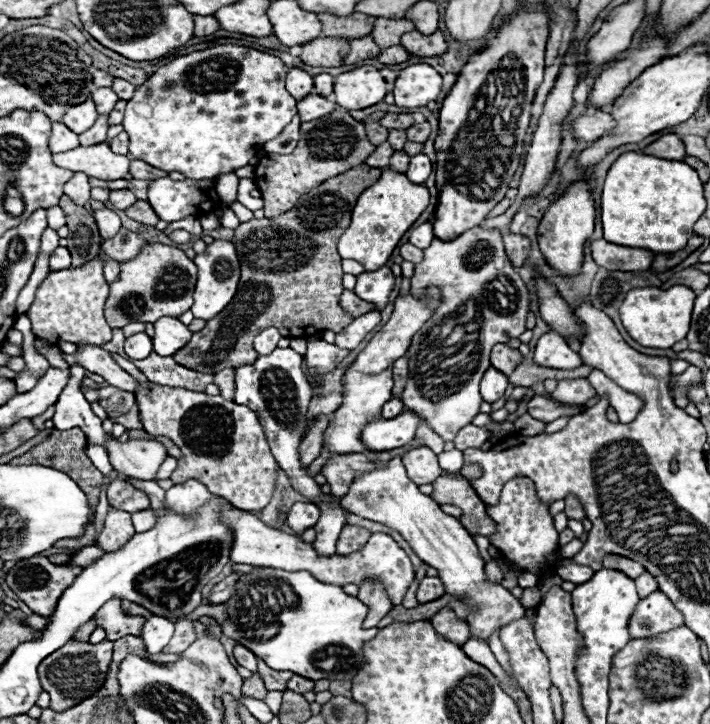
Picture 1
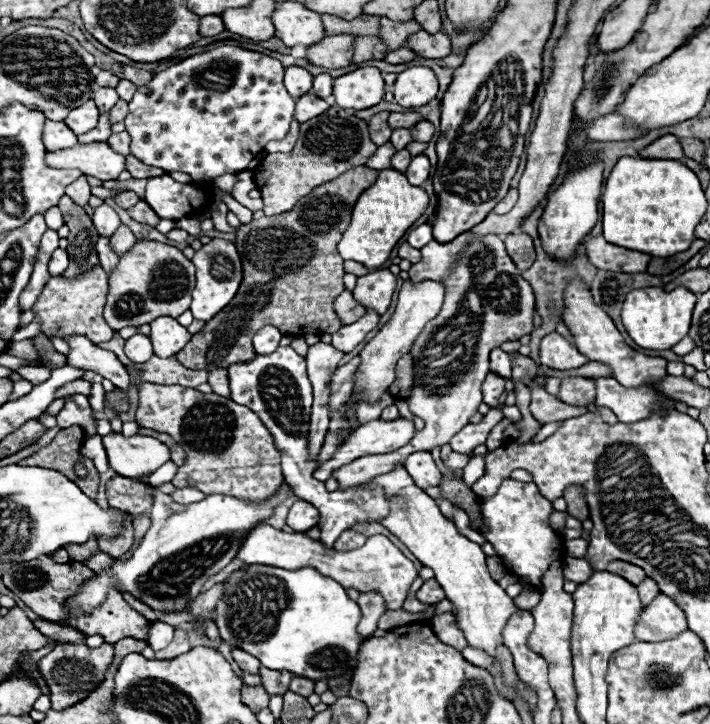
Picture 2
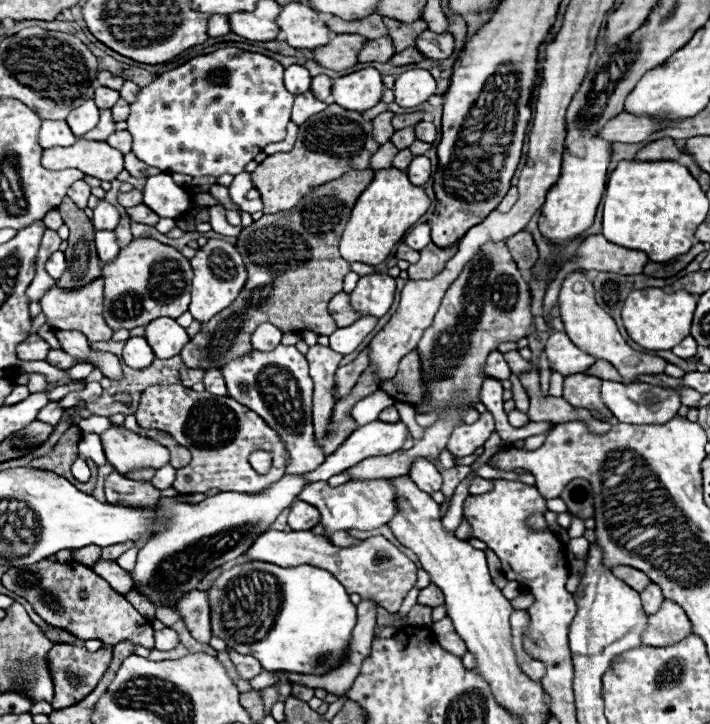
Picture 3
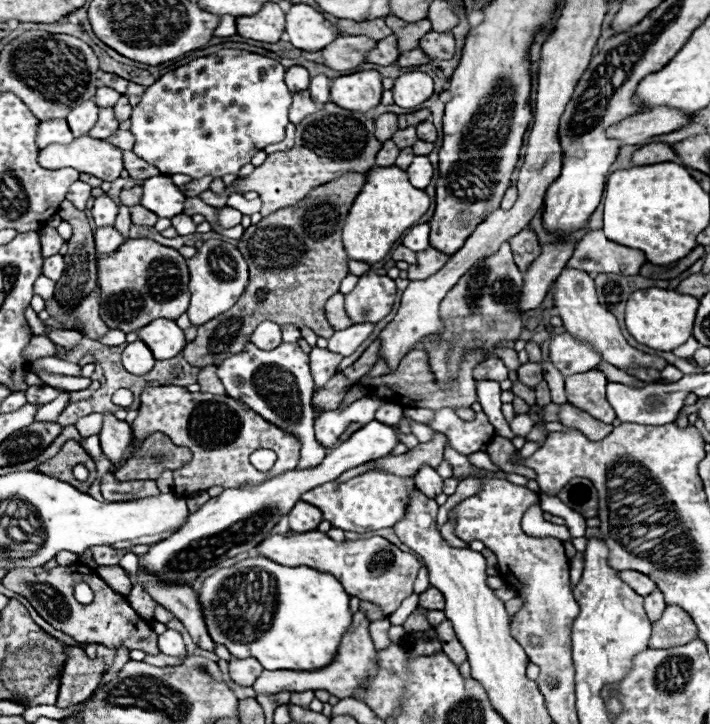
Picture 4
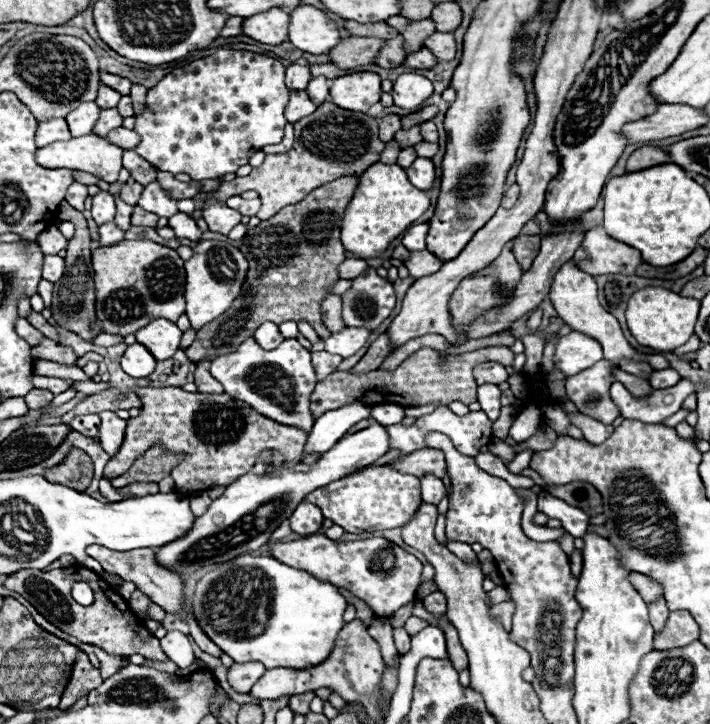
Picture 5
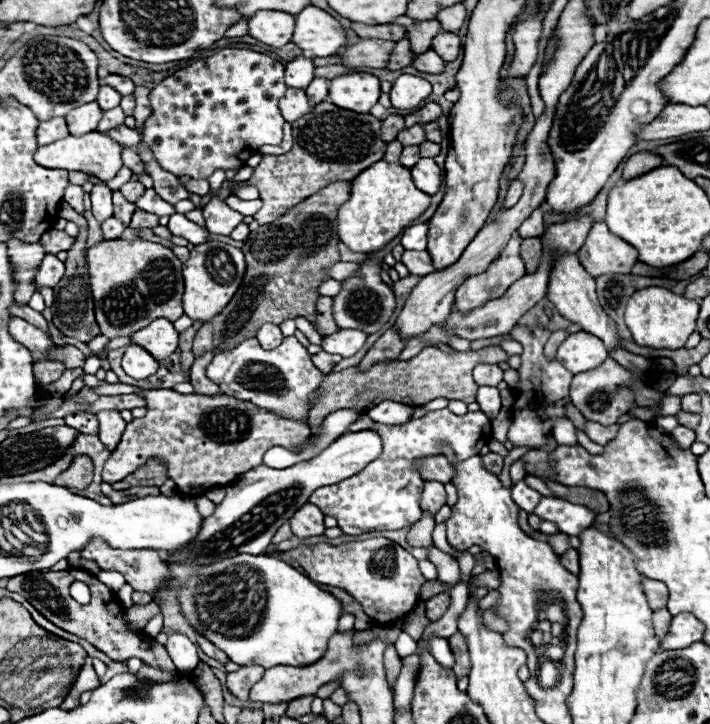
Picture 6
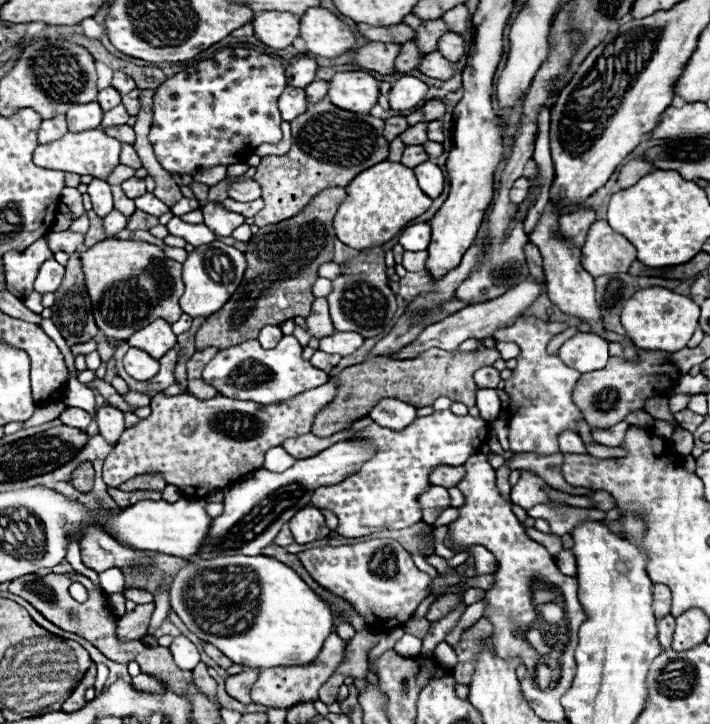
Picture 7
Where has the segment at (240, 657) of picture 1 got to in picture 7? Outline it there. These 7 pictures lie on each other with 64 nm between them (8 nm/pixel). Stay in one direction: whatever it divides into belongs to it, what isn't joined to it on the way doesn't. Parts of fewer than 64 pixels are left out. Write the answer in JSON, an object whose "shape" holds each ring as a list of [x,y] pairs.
{"shape":[[[246,668],[244,672],[230,676],[230,678],[226,680],[226,692],[228,692],[232,698],[240,700],[242,704],[250,704],[250,702],[252,702],[252,700],[250,700],[250,688],[252,688],[252,684],[256,682],[258,674],[260,674],[258,668]]]}

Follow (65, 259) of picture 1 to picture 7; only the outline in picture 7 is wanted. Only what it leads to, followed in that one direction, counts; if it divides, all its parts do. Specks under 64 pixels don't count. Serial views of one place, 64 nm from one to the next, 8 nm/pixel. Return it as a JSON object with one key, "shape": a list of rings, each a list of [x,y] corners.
{"shape":[[[50,258],[40,266],[40,272],[34,282],[34,290],[40,294],[56,292],[56,288],[60,288],[62,278],[64,278],[64,266],[58,264],[54,258]]]}

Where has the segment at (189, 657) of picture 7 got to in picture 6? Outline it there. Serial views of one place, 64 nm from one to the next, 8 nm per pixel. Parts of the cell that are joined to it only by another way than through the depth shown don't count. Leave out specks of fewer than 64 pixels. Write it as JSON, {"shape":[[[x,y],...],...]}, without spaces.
{"shape":[[[184,634],[168,636],[166,650],[180,672],[192,672],[196,668],[196,664],[200,662],[196,644],[192,644]]]}

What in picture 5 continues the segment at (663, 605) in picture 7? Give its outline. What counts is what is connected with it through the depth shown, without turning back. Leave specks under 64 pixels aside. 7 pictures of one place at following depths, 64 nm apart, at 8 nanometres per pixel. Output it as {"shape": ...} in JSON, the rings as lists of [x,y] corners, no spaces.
{"shape":[[[632,572],[630,574],[630,582],[636,586],[636,590],[640,592],[640,596],[650,604],[652,600],[660,600],[662,594],[664,594],[664,588],[662,584],[658,584],[656,580],[644,576],[644,574],[638,574],[638,572]]]}

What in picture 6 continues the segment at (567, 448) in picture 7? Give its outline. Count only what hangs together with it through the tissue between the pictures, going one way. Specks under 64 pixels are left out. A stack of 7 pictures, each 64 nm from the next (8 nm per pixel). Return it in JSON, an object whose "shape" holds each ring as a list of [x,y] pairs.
{"shape":[[[560,420],[556,424],[558,428],[554,430],[554,438],[560,446],[578,446],[578,438],[576,438],[576,428],[570,420]]]}

